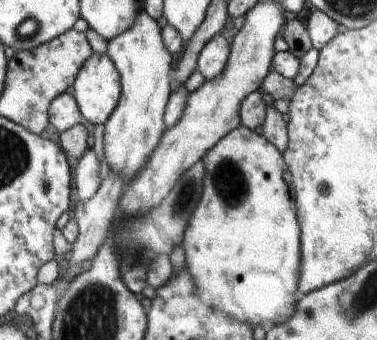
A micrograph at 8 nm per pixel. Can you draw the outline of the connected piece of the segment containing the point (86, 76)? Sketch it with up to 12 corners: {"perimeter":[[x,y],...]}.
{"perimeter":[[91,53],[73,97],[85,121],[109,119],[121,97],[107,53]]}

